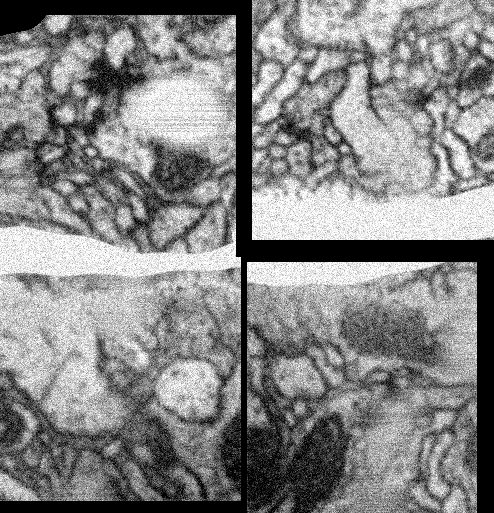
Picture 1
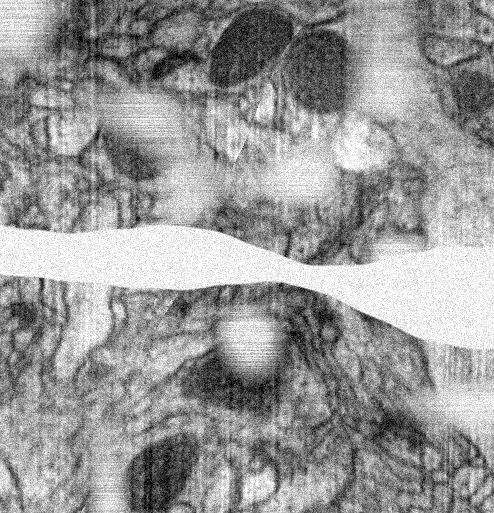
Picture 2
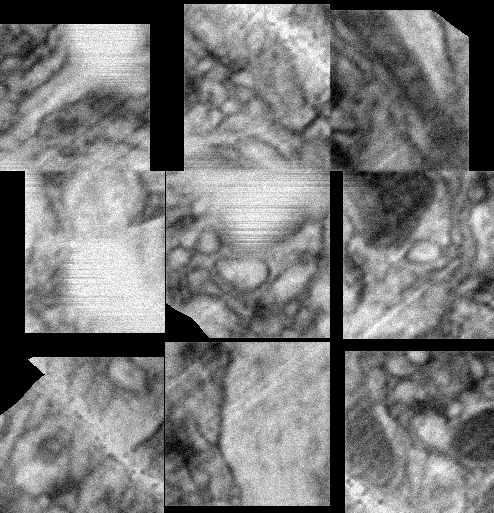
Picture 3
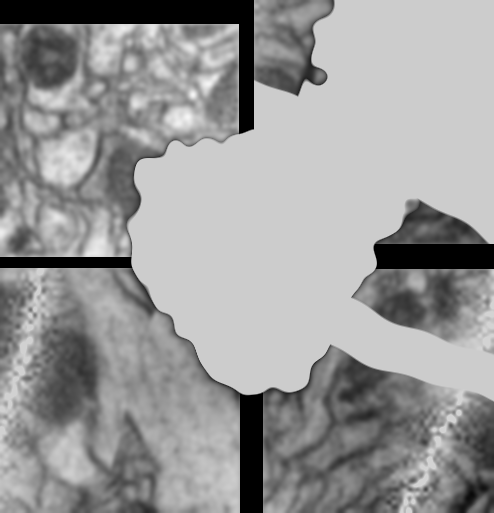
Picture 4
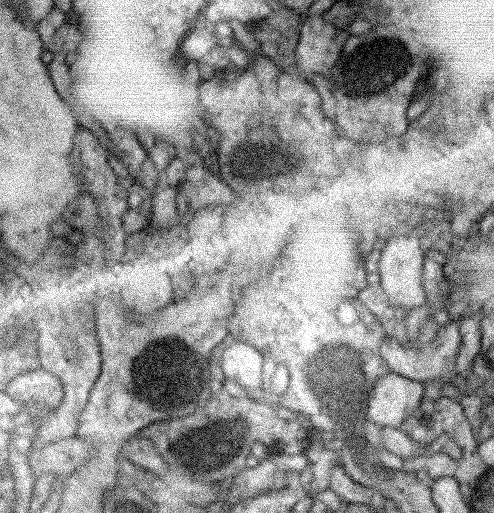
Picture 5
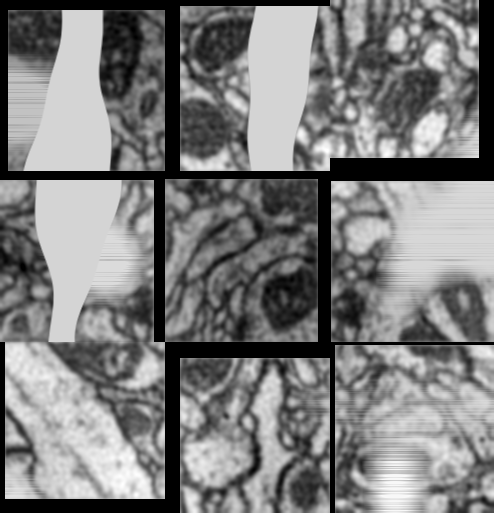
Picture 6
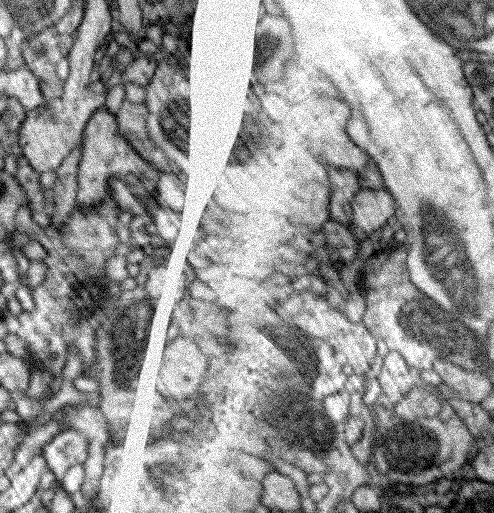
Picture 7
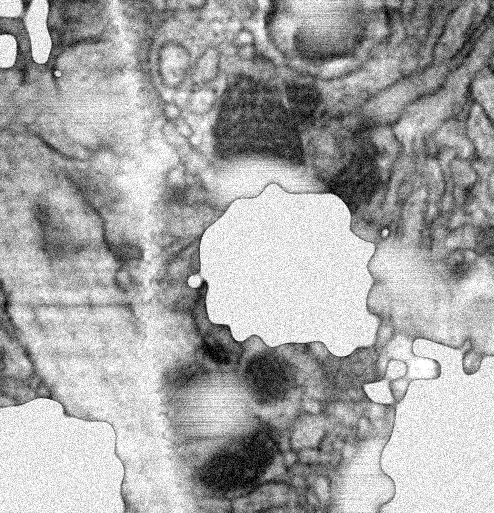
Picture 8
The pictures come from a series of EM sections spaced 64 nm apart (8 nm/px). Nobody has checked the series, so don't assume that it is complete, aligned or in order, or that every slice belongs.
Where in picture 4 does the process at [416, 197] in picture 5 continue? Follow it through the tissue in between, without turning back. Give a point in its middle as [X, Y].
[287, 415]

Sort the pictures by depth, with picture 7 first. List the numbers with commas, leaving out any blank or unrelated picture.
7, 6, 8, 4, 3, 2, 1, 5

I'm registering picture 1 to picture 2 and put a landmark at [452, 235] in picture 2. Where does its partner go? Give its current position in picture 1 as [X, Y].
[67, 325]

